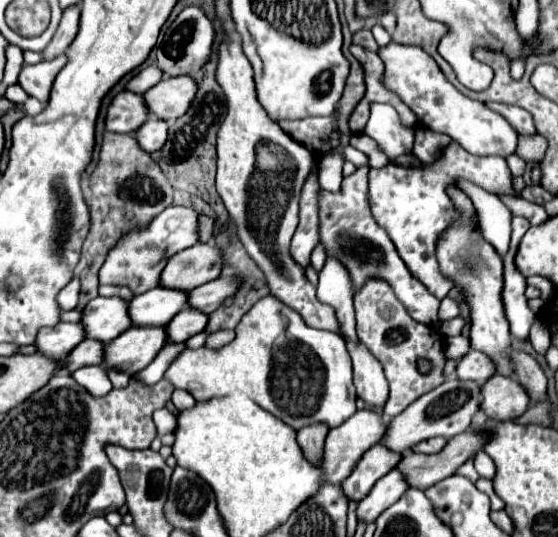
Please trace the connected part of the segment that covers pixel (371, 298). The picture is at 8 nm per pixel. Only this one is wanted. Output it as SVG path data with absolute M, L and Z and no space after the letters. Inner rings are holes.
M368 279L358 293L354 295L354 307L356 307L356 333L358 339L380 359L386 379L390 383L390 397L384 405L384 415L392 419L394 415L400 415L414 399L422 397L424 393L432 391L440 383L444 383L444 365L446 357L442 355L444 337L436 327L422 325L414 321L404 305L394 295L392 287L382 279ZM424 357L432 361L432 373L420 375L416 361Z

